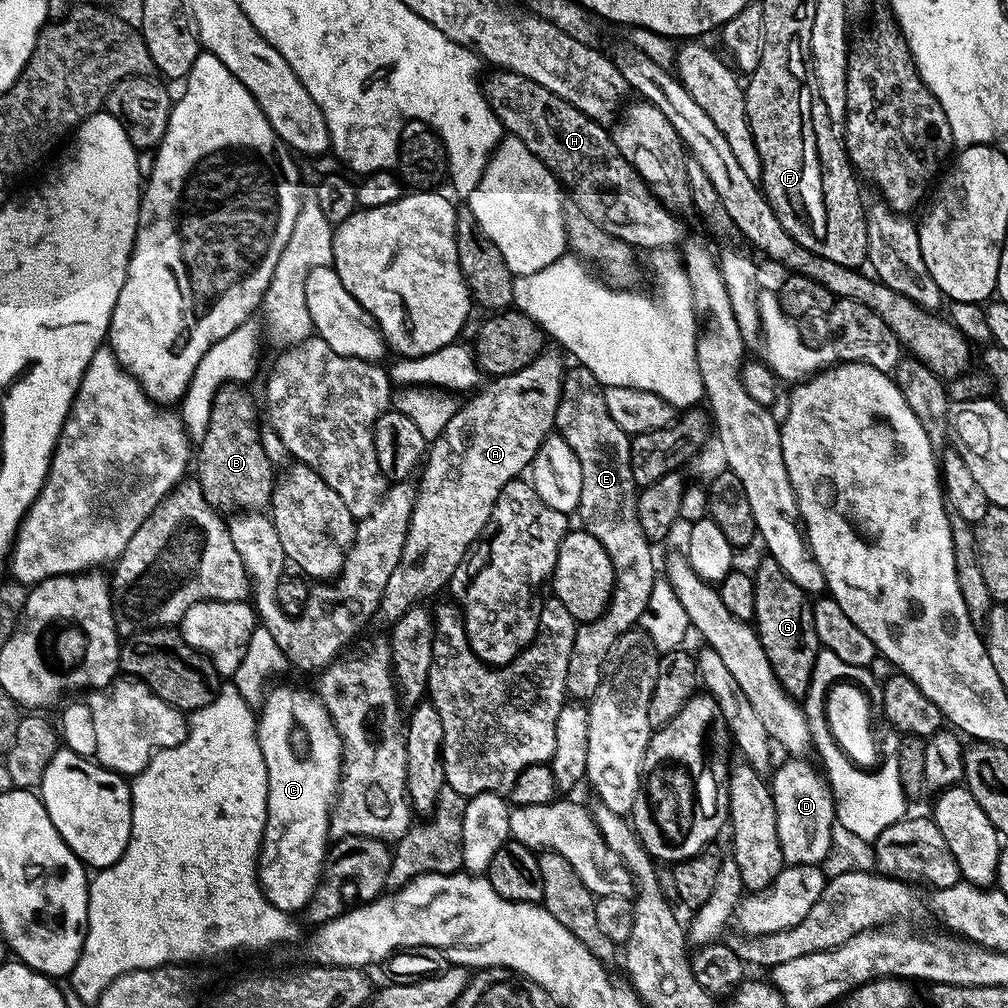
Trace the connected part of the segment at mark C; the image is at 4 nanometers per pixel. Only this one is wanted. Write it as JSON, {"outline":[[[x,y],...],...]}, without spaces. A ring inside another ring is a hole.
{"outline":[[[279,684],[271,689],[264,707],[259,709],[256,722],[256,737],[262,750],[262,758],[266,762],[268,779],[268,817],[264,827],[264,841],[260,847],[258,875],[260,888],[274,907],[289,914],[300,914],[310,902],[314,890],[320,884],[320,875],[324,872],[324,861],[330,847],[328,827],[332,805],[336,802],[336,793],[340,786],[344,747],[336,723],[330,718],[326,706],[315,691],[308,689],[307,692],[306,689],[295,688],[292,684]],[[296,724],[304,731],[304,740],[308,743],[304,756],[300,756],[299,750],[292,745],[292,731]]]}

